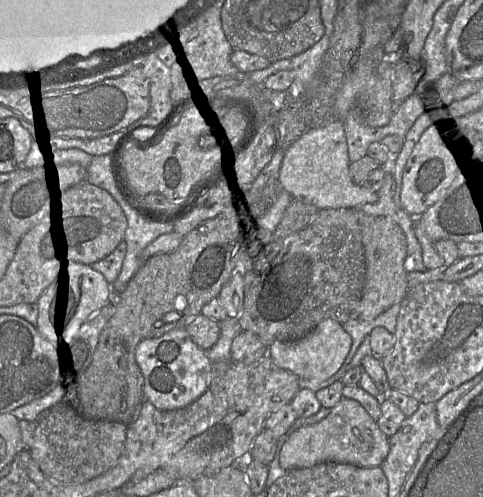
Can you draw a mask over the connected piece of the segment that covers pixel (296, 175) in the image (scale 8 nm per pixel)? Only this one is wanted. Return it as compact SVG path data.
M336 119L327 125L306 131L286 149L279 183L282 189L288 191L294 199L309 202L319 210L358 209L362 204L377 202L378 192L356 184L351 178L349 165L344 123Z

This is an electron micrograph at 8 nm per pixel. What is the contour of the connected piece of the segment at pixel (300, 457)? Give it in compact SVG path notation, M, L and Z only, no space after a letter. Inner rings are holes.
M343 397L337 405L331 408L329 415L320 422L300 427L292 433L280 450L279 463L286 471L309 468L323 462L348 463L363 468L381 467L389 449L389 438L381 431L377 421L368 414L358 401Z

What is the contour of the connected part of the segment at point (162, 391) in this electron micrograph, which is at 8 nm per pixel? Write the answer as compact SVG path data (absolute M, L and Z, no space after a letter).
M185 328L142 340L136 347L136 360L144 377L145 401L160 410L184 408L196 401L211 385L212 362Z

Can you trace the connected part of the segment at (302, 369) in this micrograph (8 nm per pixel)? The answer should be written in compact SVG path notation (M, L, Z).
M333 319L321 321L315 329L295 341L276 340L268 346L268 356L284 370L308 380L325 380L337 372L350 352L351 336Z

